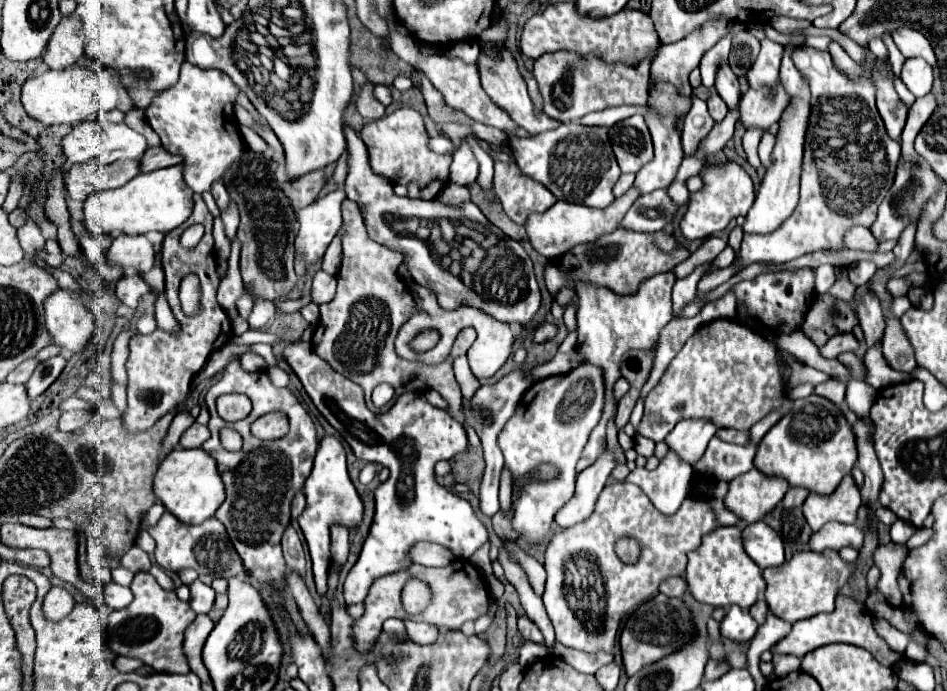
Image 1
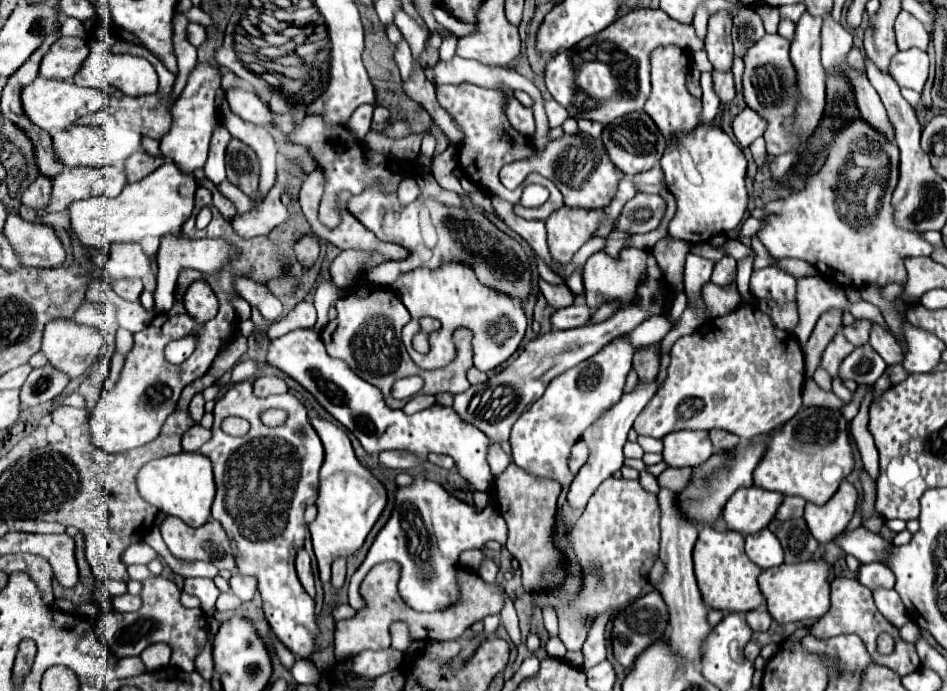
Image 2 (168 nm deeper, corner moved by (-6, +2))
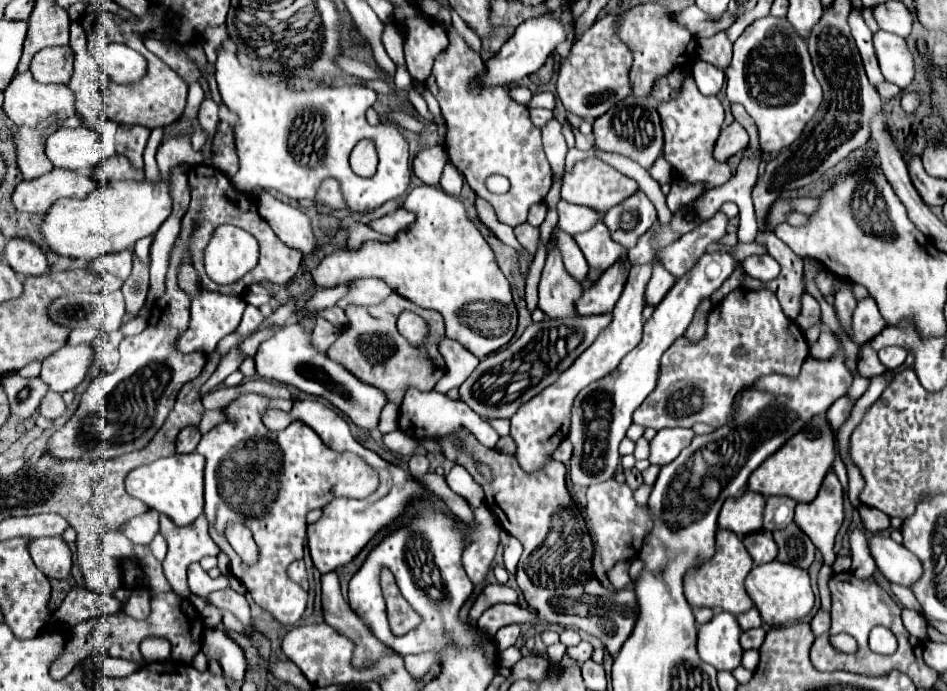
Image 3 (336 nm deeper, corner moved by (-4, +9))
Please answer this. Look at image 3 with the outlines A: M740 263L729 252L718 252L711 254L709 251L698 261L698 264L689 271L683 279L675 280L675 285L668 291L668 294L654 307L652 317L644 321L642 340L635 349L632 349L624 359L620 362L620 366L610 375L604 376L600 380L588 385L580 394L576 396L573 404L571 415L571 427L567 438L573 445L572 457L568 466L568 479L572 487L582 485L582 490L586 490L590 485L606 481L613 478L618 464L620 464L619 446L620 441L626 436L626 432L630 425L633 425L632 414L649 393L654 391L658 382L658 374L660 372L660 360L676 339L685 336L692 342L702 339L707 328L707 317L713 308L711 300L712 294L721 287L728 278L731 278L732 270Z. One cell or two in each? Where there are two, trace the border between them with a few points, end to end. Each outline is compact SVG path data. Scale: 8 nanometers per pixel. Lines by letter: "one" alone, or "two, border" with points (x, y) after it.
A: two, border (710, 298), (705, 297), (695, 307), (691, 321), (685, 330), (685, 335)

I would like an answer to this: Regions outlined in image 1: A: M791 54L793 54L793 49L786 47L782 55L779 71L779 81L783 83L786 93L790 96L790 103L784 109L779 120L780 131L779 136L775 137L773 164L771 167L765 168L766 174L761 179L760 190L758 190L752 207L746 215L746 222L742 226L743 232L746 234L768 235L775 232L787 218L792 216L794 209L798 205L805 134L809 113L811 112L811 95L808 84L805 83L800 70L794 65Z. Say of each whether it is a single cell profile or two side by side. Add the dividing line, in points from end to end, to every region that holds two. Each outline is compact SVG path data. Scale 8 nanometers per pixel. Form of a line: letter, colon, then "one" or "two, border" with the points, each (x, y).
A: one

